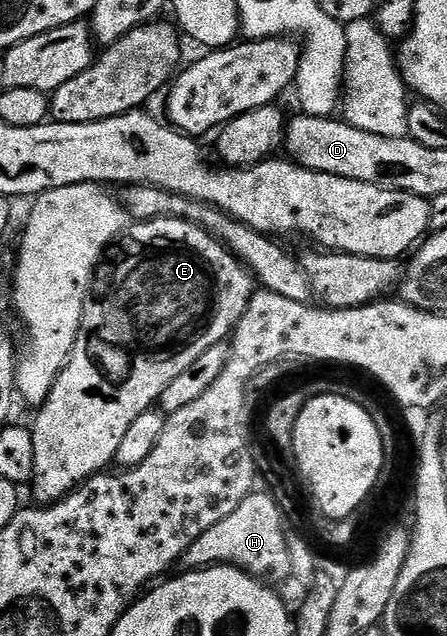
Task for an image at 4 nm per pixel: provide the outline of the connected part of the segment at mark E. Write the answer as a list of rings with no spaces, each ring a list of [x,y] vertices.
[[[186,219],[131,222],[114,240],[113,251],[114,256],[95,270],[92,294],[82,310],[82,328],[74,351],[32,422],[36,449],[32,488],[38,498],[35,500],[42,505],[72,494],[81,483],[103,474],[117,460],[120,441],[124,441],[132,421],[151,410],[161,400],[164,389],[196,357],[208,353],[212,345],[223,342],[233,332],[256,290],[256,280],[246,264],[211,231]]]

